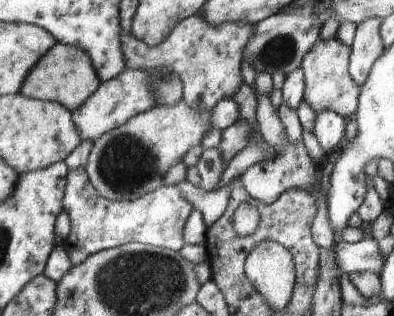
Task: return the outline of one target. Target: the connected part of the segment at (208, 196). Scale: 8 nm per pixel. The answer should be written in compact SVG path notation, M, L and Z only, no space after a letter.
M187 180L176 184L179 193L207 218L208 226L214 225L227 209L229 185L213 192L206 192L201 186L192 185Z

